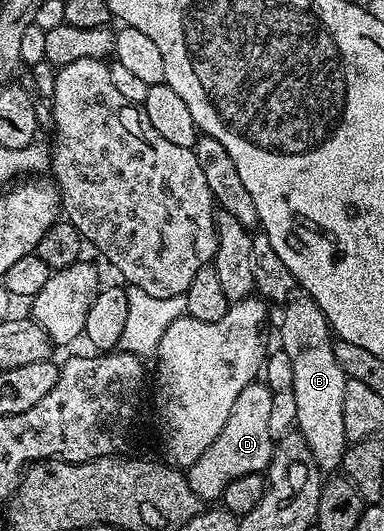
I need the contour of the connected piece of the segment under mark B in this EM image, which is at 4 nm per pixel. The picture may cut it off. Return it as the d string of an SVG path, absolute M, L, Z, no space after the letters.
M297 296L287 303L283 310L284 315L280 318L279 345L286 352L286 356L290 356L290 364L294 367L291 389L294 392L294 405L298 407L295 429L306 440L306 444L310 444L310 452L314 452L314 460L321 472L339 471L344 464L344 452L350 445L346 436L346 424L342 420L342 400L348 379L344 377L342 364L338 364L332 351L334 331L328 325L322 308L318 308L313 298Z

